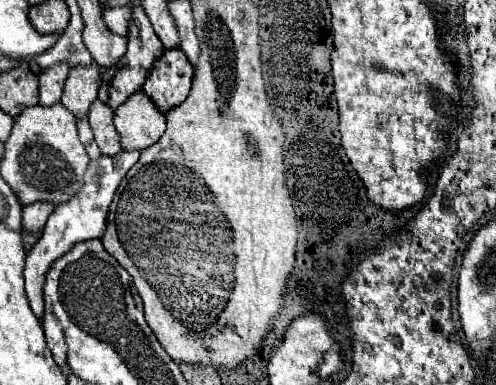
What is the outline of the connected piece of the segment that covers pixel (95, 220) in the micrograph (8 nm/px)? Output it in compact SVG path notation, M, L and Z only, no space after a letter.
M122 151L118 155L100 155L98 159L92 159L88 163L88 169L84 173L84 187L80 189L80 193L76 193L76 197L64 201L64 205L56 205L52 215L48 217L48 223L42 231L42 239L34 245L34 249L28 253L26 257L26 267L24 267L24 279L26 279L26 295L30 301L30 307L34 311L34 315L42 315L44 313L44 297L42 297L42 285L44 285L44 277L46 271L50 269L50 263L56 261L58 257L62 257L68 249L72 249L74 243L84 241L84 239L94 239L94 237L102 237L104 233L104 225L106 225L106 215L108 215L108 207L114 199L114 193L120 185L120 181L124 179L126 171L140 159L140 151Z

